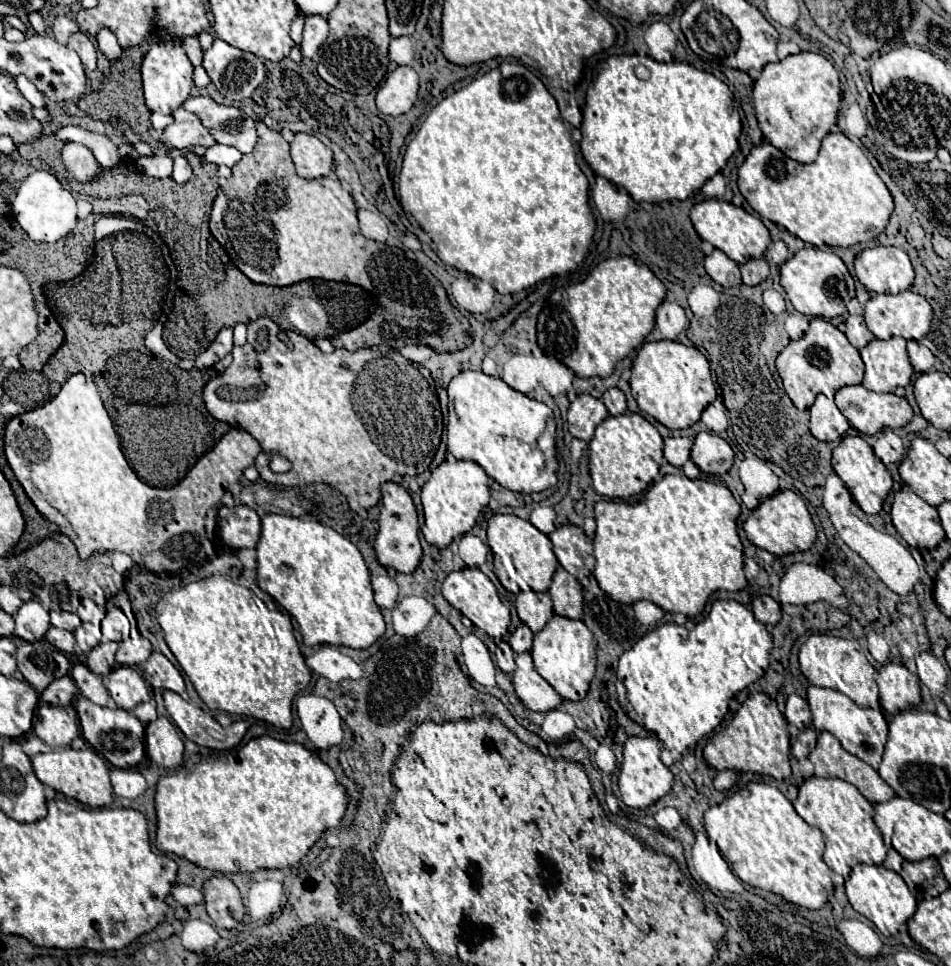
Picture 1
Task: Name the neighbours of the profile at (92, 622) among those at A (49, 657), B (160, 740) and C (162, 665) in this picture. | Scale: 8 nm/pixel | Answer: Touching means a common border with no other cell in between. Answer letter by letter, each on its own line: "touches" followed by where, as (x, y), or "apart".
A: apart
B: apart
C: apart

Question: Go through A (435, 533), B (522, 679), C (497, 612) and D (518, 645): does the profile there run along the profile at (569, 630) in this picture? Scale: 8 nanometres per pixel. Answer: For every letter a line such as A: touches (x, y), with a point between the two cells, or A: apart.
A: apart
B: touches (544, 678)
C: apart
D: touches (532, 642)

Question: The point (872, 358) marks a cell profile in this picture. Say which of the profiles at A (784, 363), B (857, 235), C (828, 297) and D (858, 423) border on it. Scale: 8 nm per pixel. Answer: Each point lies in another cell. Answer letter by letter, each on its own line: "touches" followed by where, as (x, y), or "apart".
A: touches (863, 364)
B: apart
C: apart
D: touches (874, 390)

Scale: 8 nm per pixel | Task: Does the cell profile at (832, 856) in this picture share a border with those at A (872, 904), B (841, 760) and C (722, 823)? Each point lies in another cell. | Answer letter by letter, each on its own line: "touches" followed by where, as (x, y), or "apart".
A: touches (864, 863)
B: touches (847, 782)
C: touches (815, 828)

